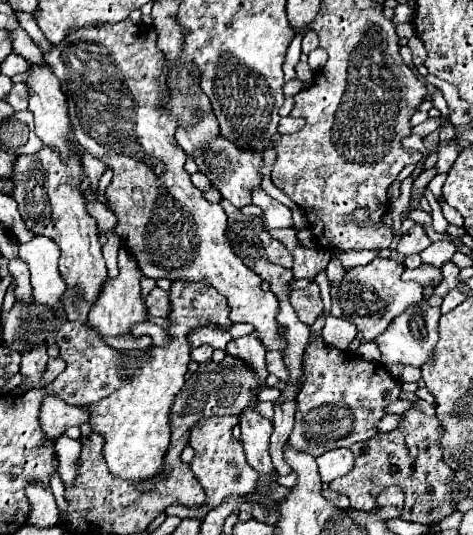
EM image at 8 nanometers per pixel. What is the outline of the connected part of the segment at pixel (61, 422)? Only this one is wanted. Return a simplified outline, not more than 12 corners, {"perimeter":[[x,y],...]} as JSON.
{"perimeter":[[56,394],[40,406],[40,428],[56,440],[90,416]]}

